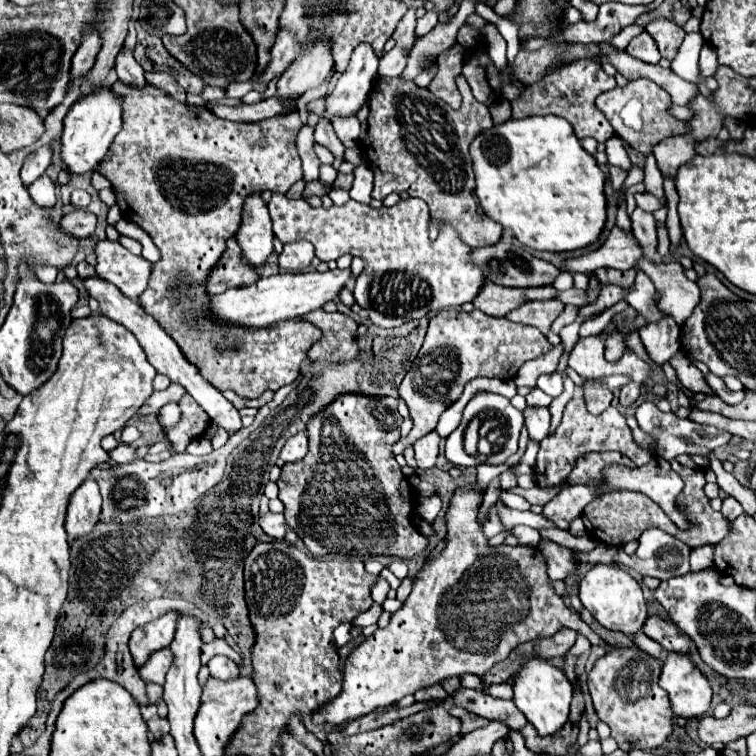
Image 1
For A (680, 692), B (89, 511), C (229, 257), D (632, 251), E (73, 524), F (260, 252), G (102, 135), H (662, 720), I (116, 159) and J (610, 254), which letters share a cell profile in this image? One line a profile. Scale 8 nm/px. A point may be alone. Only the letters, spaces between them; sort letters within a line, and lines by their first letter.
A
B E
C
D J
F
G
H
I

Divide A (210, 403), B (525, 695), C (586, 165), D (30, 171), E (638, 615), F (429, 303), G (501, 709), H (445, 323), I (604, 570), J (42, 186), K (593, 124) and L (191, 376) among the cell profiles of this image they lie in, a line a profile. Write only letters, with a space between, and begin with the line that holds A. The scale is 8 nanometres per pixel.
A L
B
C
D
E I
F
G
H
J
K

